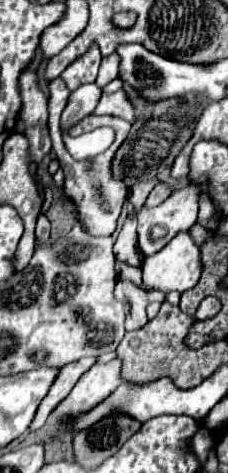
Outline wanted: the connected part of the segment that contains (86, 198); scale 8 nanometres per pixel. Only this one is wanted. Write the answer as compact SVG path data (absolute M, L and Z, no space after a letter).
M54 79L50 81L50 103L48 103L48 109L50 109L50 119L48 119L48 127L50 127L50 137L52 137L52 145L54 145L54 151L56 151L56 157L60 161L60 169L64 171L64 195L76 205L76 211L78 211L78 217L80 221L84 221L84 227L96 235L96 237L104 237L104 235L112 235L114 229L116 229L116 221L120 217L122 206L126 195L128 195L128 189L124 185L124 181L120 181L120 177L112 177L112 157L116 153L116 149L124 143L124 139L128 137L128 131L130 131L130 123L120 119L120 117L100 117L100 115L90 115L86 117L82 123L78 123L70 135L76 137L76 135L82 135L86 133L88 129L96 129L100 125L110 125L114 127L116 131L116 141L112 143L112 147L108 151L104 151L102 155L94 157L92 161L76 161L72 159L72 155L66 151L64 147L64 141L62 141L62 131L60 131L60 113L64 111L66 107L66 101L68 101L68 87L64 85L62 79Z

